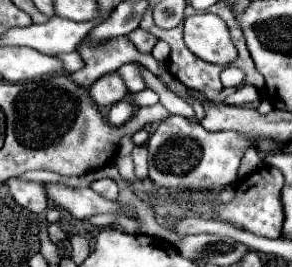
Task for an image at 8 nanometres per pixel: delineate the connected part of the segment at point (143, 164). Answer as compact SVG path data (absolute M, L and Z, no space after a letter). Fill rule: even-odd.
M135 147L131 157L134 163L137 179L145 179L148 175L148 150L147 147Z

